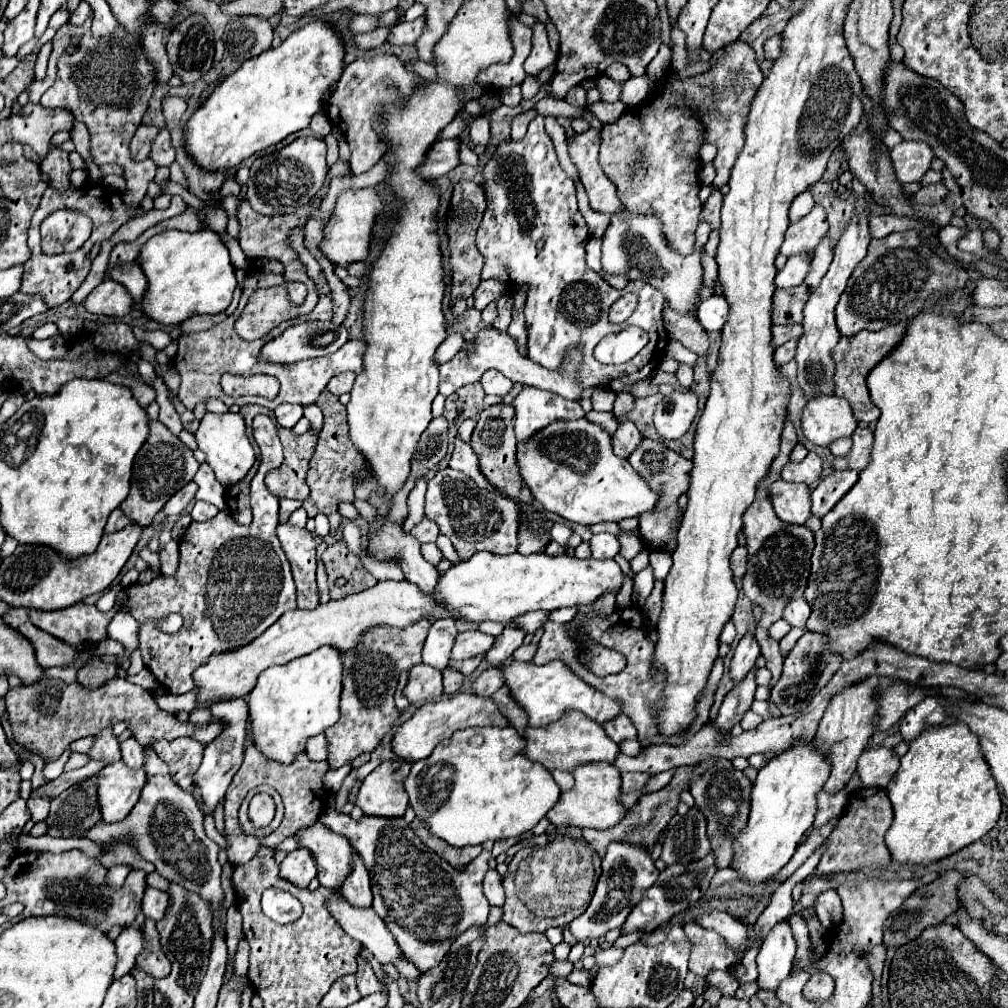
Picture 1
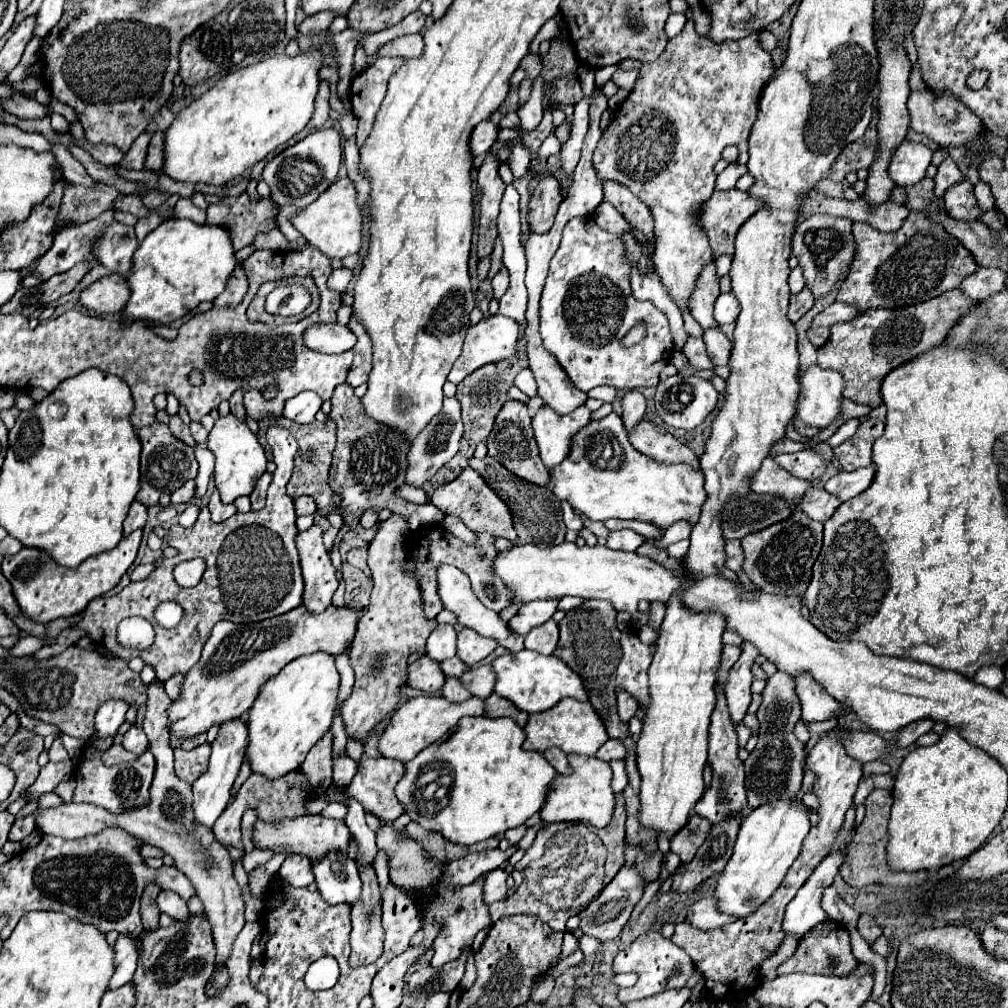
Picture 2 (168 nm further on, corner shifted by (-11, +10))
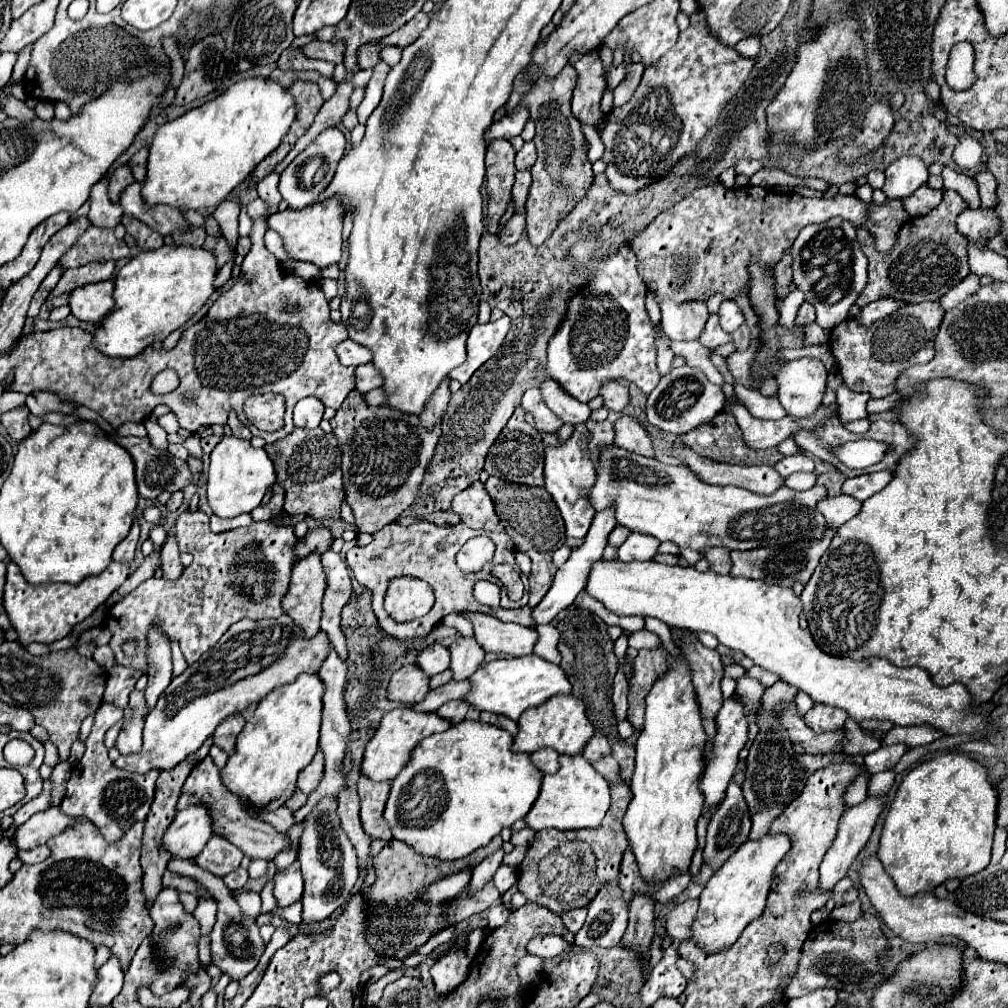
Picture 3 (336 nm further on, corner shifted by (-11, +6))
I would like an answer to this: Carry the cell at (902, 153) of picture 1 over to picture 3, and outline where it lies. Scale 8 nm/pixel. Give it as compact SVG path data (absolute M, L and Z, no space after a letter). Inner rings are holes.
M899 157L885 169L887 181L883 185L883 191L887 197L903 199L909 197L915 189L919 189L923 183L927 183L927 165L919 157Z

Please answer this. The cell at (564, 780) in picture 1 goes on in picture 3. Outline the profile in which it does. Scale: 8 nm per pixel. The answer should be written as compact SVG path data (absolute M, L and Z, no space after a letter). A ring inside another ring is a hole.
M539 749L539 751L531 753L531 761L543 773L557 773L559 771L559 753L555 753L555 749Z

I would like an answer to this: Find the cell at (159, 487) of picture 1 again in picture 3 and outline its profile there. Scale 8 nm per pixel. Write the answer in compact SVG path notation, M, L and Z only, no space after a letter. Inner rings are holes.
M111 435L121 447L125 447L129 451L129 455L133 457L135 463L135 477L137 477L137 489L139 495L145 499L157 499L165 489L167 491L181 491L183 487L193 483L193 473L187 465L187 461L181 461L177 457L173 457L167 449L157 449L151 445L149 437L119 437L119 435Z

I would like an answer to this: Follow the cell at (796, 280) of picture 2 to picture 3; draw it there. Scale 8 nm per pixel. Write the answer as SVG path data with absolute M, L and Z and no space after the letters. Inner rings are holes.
M799 287L789 289L789 293L785 295L785 299L783 299L781 307L779 307L779 313L781 313L779 323L783 327L793 327L795 325L795 313L797 313L797 309L799 309L799 305L803 301L805 301L805 297L803 297L803 291Z

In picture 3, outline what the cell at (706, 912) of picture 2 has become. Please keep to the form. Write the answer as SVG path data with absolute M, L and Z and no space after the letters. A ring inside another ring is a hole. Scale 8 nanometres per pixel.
M687 899L685 903L675 905L675 909L669 911L667 915L667 935L679 941L689 939L697 909L699 909L699 899Z

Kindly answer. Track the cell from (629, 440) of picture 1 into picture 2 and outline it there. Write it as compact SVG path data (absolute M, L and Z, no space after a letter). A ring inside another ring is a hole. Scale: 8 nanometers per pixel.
M625 391L623 399L621 399L621 407L623 407L623 425L627 431L631 431L645 415L645 397L639 391Z

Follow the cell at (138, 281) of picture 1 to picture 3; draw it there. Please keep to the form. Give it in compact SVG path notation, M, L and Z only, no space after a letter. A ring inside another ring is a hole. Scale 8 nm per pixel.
M89 227L75 243L73 247L59 259L59 263L67 269L87 265L93 261L117 261L127 259L129 245L123 239L115 237L113 229L103 227Z

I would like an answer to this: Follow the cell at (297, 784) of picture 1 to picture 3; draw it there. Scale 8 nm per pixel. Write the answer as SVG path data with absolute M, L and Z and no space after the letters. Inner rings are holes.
M215 833L207 841L205 849L199 853L199 857L195 859L195 863L199 867L211 871L217 877L225 877L227 873L231 873L233 869L239 867L241 859L243 859L243 853L235 845L231 845L225 837L221 837L221 835Z

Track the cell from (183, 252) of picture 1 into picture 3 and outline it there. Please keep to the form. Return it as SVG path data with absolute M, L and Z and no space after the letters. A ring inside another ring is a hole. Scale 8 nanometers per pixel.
M163 245L127 261L115 277L115 309L95 329L95 345L109 357L133 357L187 323L215 291L217 261L205 247Z

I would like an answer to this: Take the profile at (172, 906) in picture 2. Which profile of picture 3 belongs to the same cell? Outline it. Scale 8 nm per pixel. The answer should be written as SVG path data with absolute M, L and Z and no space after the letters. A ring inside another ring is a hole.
M163 889L157 895L153 907L155 911L151 911L151 919L155 921L155 929L151 937L155 941L155 947L159 949L159 955L167 957L167 965L163 967L163 973L159 973L159 977L155 977L155 981L151 983L151 991L155 995L165 995L175 987L179 987L183 973L195 971L199 967L197 943L201 937L201 927L199 927L199 921L195 921L195 917L183 909L183 903L179 901L179 895L175 889Z

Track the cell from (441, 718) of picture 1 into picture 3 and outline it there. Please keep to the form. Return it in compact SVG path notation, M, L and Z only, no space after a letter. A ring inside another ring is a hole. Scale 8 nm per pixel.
M399 707L399 709L393 709L389 713L385 713L385 717L379 723L377 733L367 743L365 757L363 757L363 763L361 763L361 773L371 777L373 781L391 781L391 779L395 779L401 773L401 769L409 763L413 749L425 737L429 737L433 733L439 733L439 731L447 731L449 727L453 727L453 723L439 717L437 713L419 713L411 707Z

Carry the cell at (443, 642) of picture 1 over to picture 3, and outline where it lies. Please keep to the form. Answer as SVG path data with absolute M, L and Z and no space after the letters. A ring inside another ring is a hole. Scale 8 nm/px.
M431 643L427 645L419 655L417 655L417 665L429 675L437 675L449 667L449 649L443 647L441 643Z

